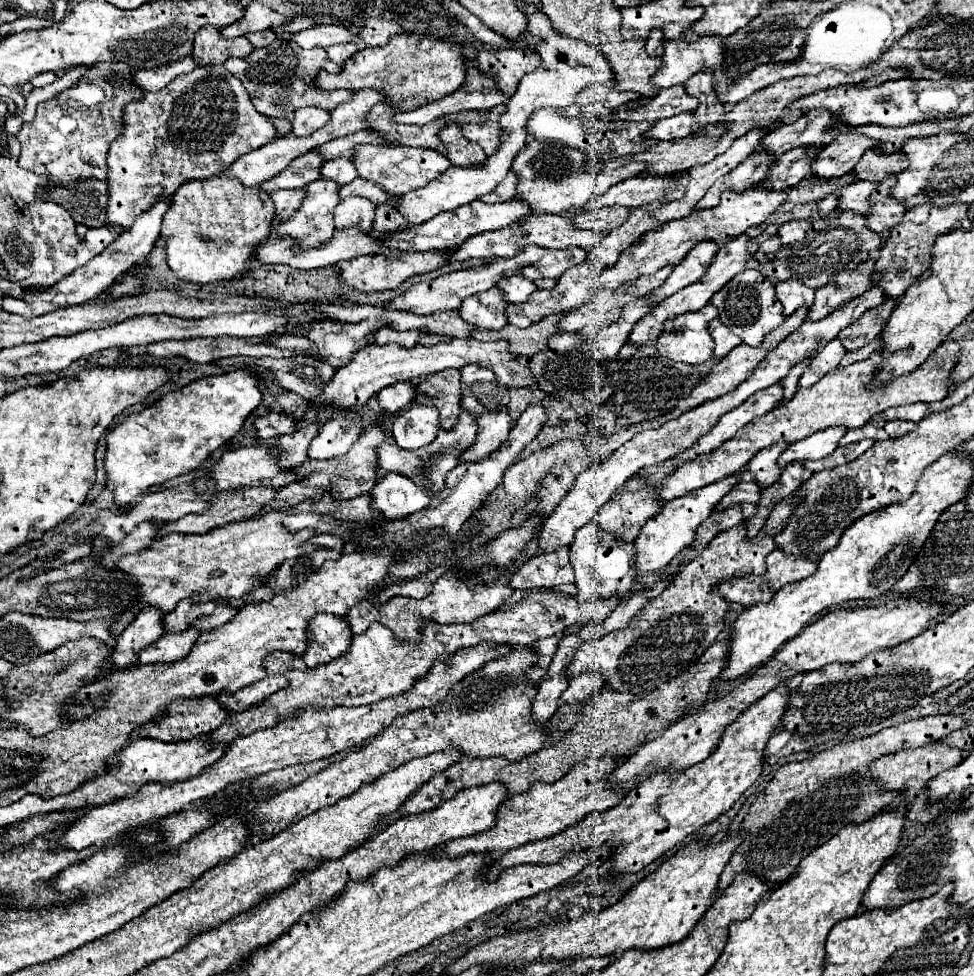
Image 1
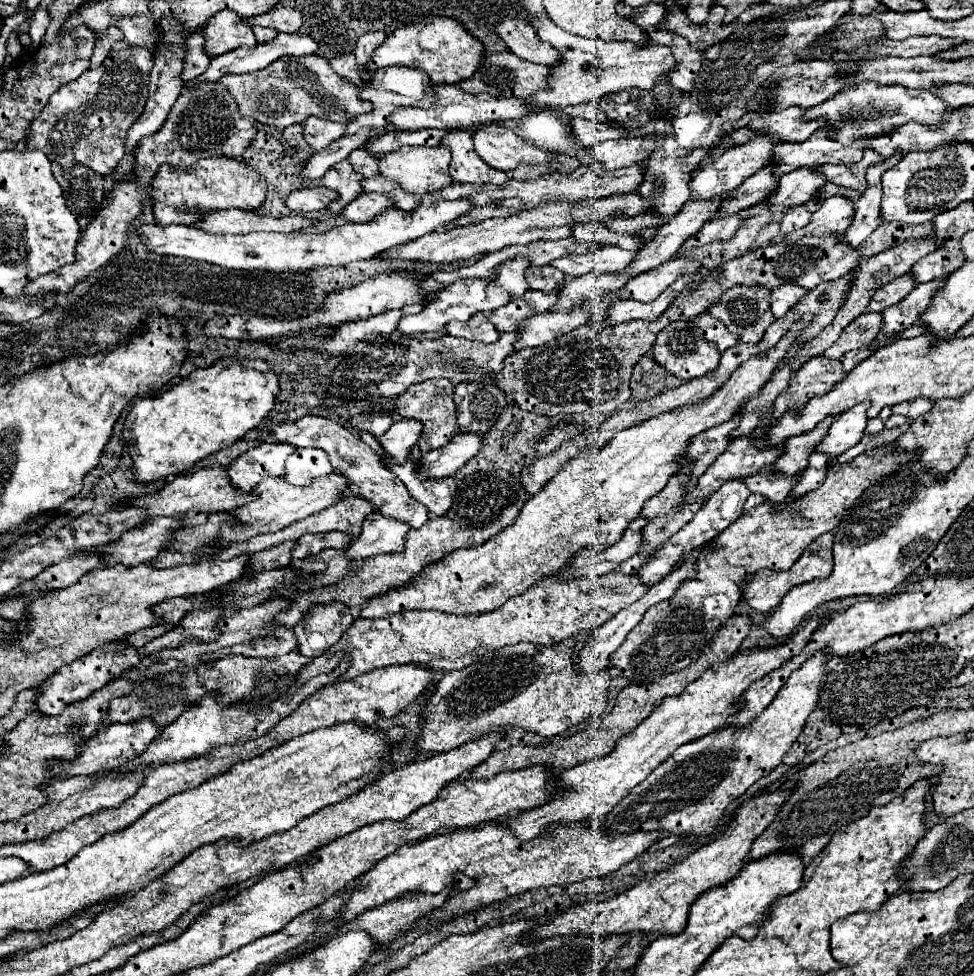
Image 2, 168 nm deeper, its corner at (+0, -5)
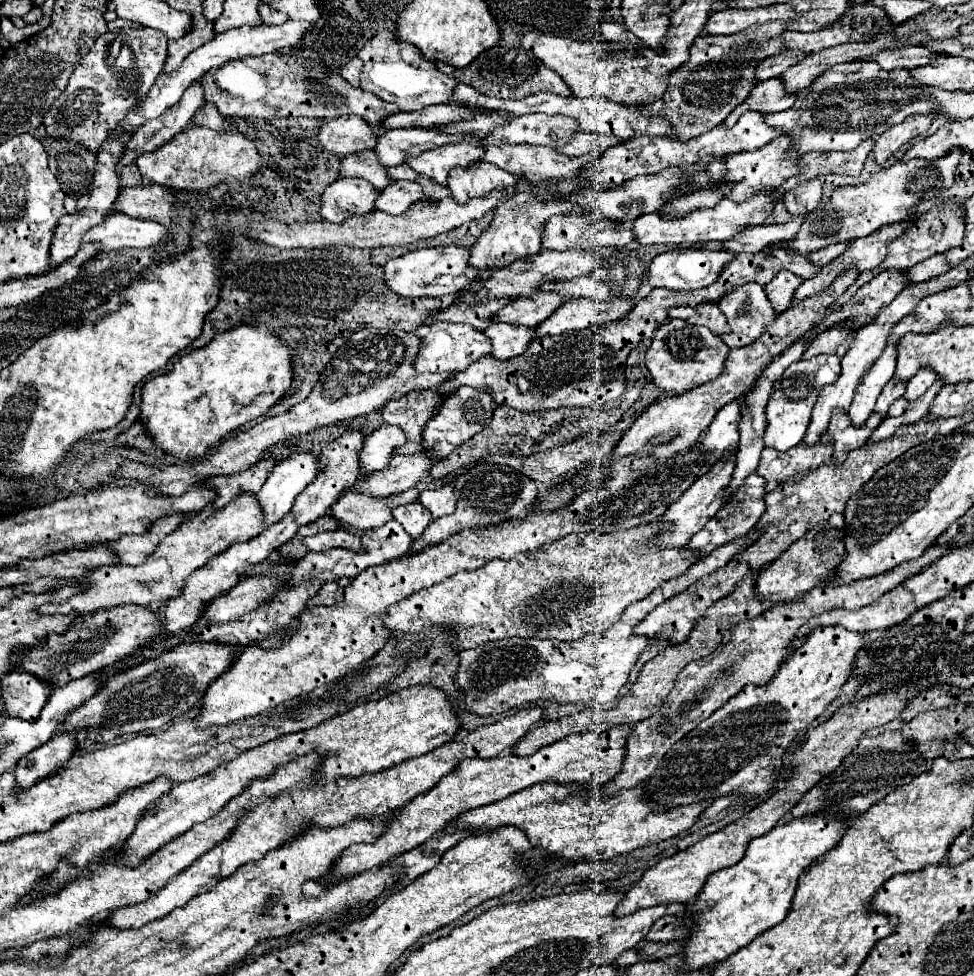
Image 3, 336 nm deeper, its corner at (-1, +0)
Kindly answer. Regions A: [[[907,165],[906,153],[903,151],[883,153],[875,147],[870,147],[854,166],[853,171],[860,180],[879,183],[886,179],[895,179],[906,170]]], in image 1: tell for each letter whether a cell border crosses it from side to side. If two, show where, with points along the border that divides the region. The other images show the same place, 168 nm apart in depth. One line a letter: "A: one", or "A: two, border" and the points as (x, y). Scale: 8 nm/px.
A: one

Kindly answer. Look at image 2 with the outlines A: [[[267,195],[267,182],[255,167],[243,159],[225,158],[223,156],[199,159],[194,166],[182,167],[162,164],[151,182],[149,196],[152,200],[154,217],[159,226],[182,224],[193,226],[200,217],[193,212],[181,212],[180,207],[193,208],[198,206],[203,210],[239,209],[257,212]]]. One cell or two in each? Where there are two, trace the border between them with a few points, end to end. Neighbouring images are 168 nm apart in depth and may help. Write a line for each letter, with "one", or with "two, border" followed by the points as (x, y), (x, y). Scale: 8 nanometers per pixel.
A: one

